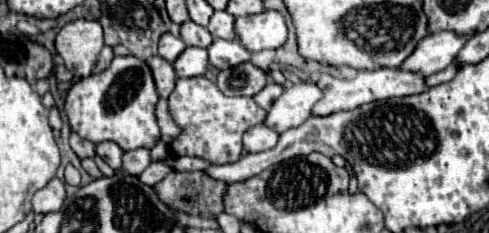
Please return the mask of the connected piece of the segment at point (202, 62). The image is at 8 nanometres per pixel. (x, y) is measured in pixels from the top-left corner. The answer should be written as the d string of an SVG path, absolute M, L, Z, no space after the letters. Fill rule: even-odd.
M187 47L175 61L175 73L177 77L199 77L205 75L207 67L209 67L209 59L207 59L207 49L199 49L199 47Z

